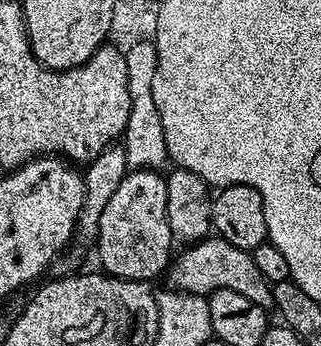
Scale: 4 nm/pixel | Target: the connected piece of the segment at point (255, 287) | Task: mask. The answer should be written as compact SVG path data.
M219 237L201 239L195 245L188 245L184 251L171 260L166 272L171 286L177 291L188 291L191 295L209 296L214 291L230 289L234 293L242 293L242 297L250 297L254 305L265 309L272 307L272 288L258 273L258 265L254 265L251 251L238 249L238 245L230 245L230 241Z

